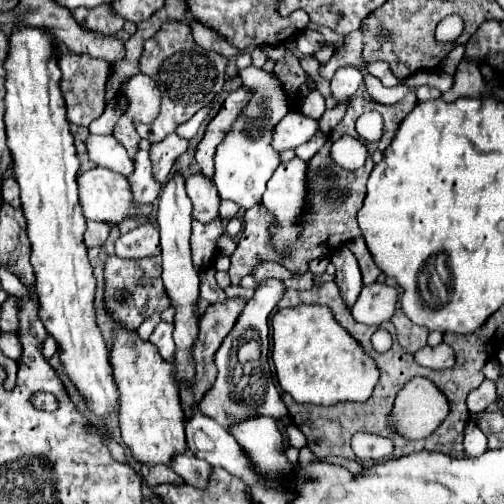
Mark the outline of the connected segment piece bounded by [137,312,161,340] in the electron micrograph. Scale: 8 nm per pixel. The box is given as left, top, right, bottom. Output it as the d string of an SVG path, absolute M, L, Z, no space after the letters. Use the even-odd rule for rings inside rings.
M157 312L157 314L153 314L151 318L147 318L139 328L137 328L137 334L141 336L141 340L149 340L149 336L151 336L151 332L155 330L155 326L161 322L161 318L159 318L161 314Z

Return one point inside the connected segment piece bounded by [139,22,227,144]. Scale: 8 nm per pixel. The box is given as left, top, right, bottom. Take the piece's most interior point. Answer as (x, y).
(189, 77)

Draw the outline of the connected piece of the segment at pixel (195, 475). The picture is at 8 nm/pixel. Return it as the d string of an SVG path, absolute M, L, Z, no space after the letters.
M185 452L179 454L173 462L171 468L187 482L193 484L195 488L205 488L205 484L209 484L209 476L211 476L211 466L203 460L199 460L193 452Z

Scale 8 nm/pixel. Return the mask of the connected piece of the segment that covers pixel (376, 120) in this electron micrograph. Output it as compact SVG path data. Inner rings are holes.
M376 111L366 112L366 117L360 117L356 121L356 131L366 141L378 141L383 132L383 118Z

